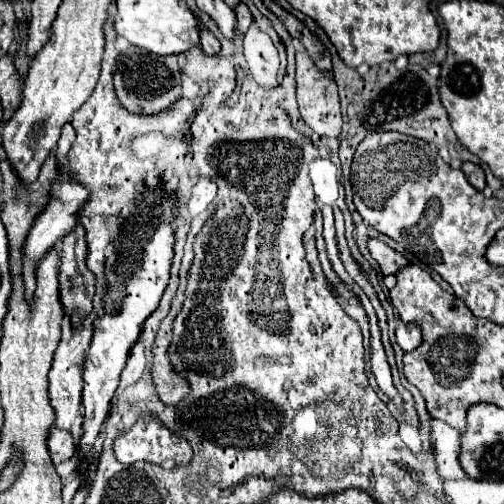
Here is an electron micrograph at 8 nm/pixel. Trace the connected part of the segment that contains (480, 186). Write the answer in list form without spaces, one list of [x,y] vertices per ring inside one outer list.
[[[463,163],[461,171],[465,173],[467,181],[477,189],[477,191],[483,191],[485,189],[485,175],[483,175],[483,169],[475,163]]]

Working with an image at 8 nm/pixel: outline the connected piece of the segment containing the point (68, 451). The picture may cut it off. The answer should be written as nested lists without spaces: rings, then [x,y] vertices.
[[[53,427],[49,431],[47,445],[49,445],[49,453],[51,453],[51,459],[53,459],[55,465],[65,461],[65,459],[71,459],[73,453],[75,453],[73,435],[69,431],[63,431],[63,429],[57,429],[57,427]]]

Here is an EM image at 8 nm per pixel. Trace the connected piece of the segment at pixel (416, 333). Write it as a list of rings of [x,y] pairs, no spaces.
[[[401,323],[395,331],[397,335],[397,343],[401,345],[401,349],[407,353],[407,351],[413,351],[419,343],[421,343],[421,327],[415,325],[415,323]]]

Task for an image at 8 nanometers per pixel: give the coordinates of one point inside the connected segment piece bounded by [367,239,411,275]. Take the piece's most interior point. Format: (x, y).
(390, 261)

